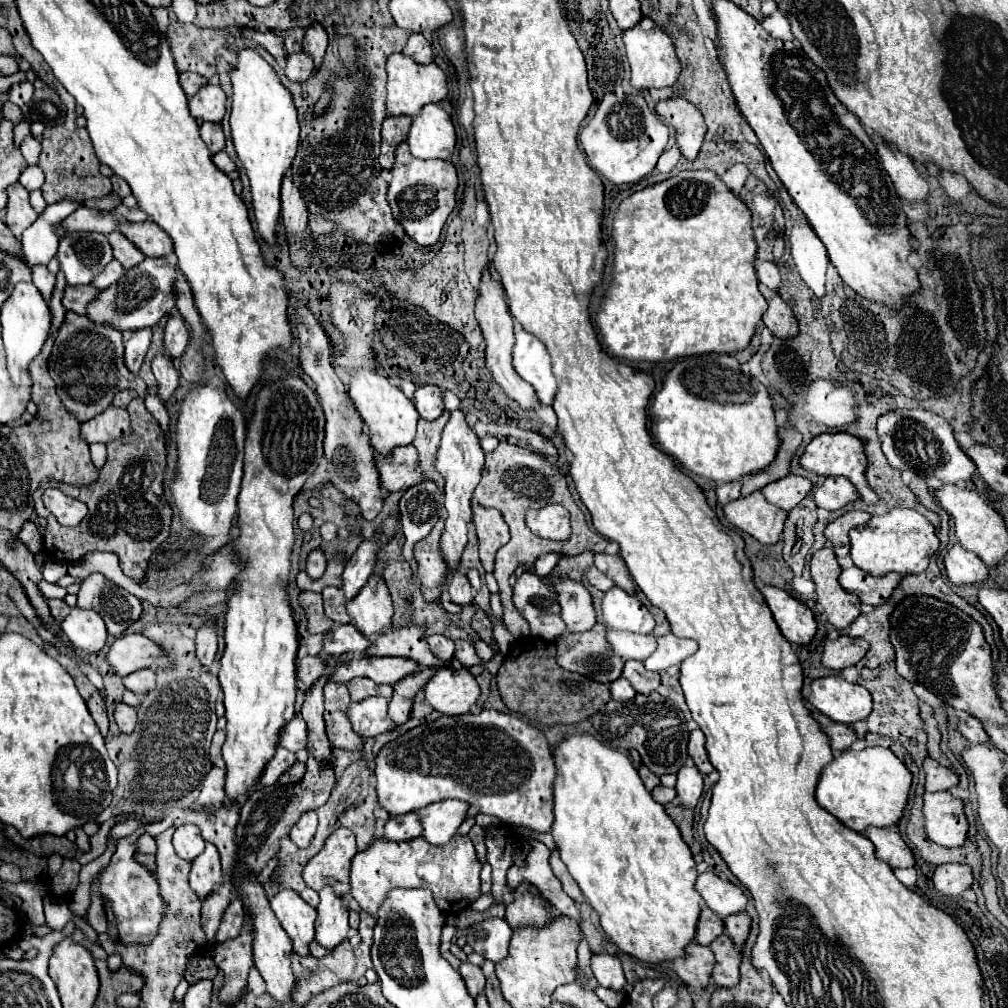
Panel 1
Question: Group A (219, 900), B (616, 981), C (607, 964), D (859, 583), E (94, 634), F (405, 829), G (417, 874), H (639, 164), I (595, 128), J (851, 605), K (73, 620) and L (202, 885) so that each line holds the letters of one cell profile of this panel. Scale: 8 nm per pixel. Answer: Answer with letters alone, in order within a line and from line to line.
A
B C
D
E K
F
G
H I
J
L

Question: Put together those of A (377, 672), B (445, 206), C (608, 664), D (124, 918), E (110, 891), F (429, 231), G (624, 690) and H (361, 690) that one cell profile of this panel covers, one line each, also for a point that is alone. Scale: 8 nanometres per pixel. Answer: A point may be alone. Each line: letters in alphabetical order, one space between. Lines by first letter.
A
B F
C
D E
G
H

